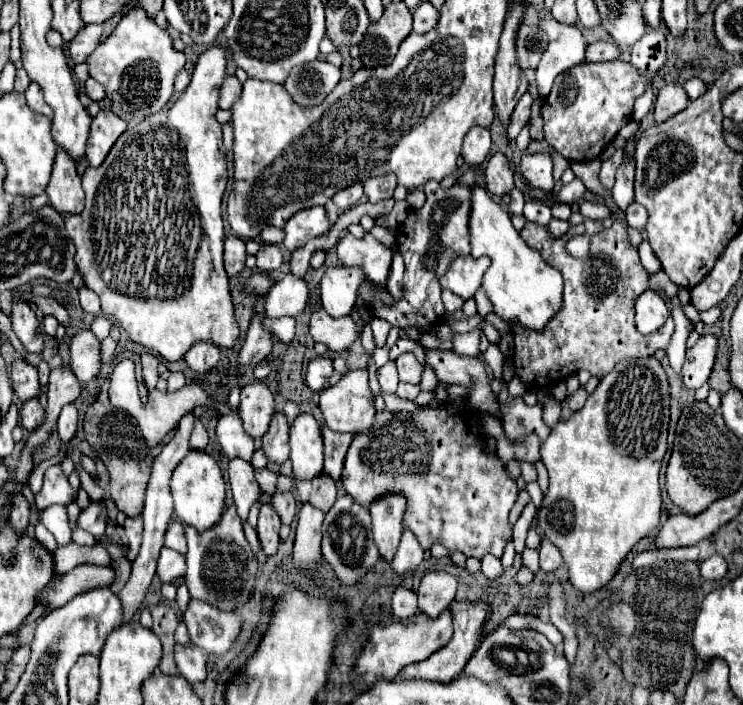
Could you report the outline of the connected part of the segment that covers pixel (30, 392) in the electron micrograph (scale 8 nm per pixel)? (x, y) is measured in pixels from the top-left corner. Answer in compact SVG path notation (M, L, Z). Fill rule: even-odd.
M20 360L14 362L12 366L12 388L20 402L32 400L40 396L40 382L38 382L38 372L32 364Z

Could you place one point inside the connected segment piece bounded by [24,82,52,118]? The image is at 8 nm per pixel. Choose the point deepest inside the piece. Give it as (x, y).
(34, 96)

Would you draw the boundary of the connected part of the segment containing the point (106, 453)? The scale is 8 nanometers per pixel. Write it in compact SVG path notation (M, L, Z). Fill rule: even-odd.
M100 392L96 402L90 406L90 410L84 416L84 436L88 444L96 450L98 458L106 464L106 470L110 474L110 494L114 504L120 512L124 512L130 518L138 518L142 514L142 500L146 494L146 484L150 478L150 464L154 462L156 454L160 452L162 444L154 450L150 450L138 430L138 422L134 416L130 416L124 410L118 410L110 404L108 392Z

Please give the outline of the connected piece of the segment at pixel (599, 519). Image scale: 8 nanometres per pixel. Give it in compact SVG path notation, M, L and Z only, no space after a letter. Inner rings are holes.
M654 356L628 358L620 360L614 370L598 382L582 410L560 420L542 442L540 452L550 474L550 488L544 496L538 528L560 548L570 570L570 582L576 590L590 594L606 586L630 548L658 528L662 514L658 476L668 448L668 422L670 386L662 364Z

